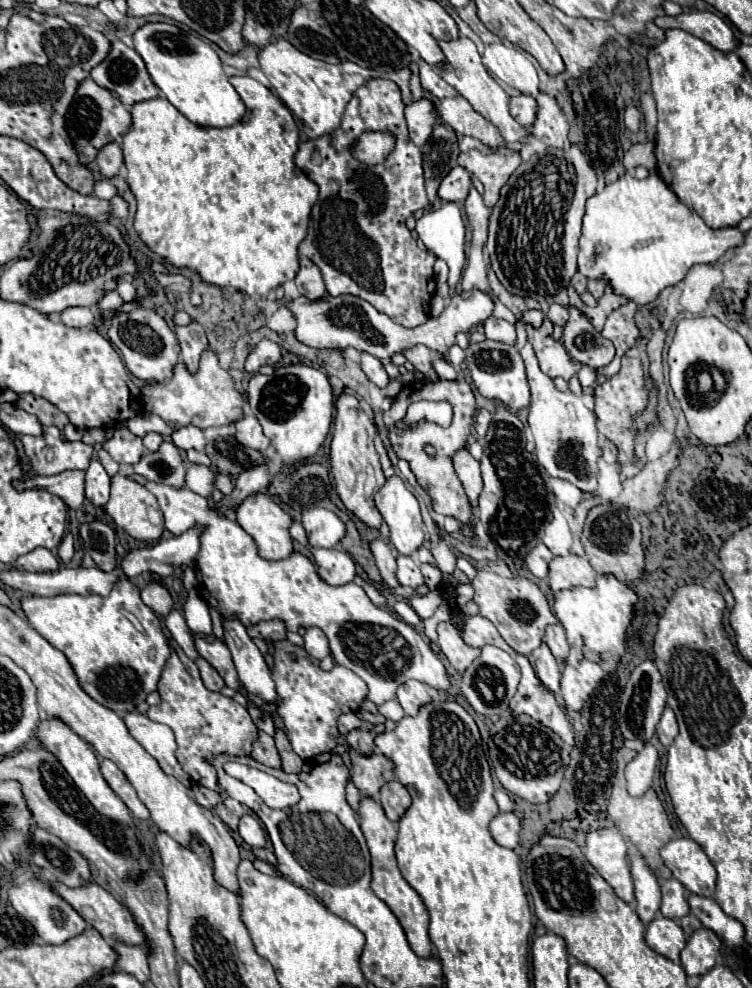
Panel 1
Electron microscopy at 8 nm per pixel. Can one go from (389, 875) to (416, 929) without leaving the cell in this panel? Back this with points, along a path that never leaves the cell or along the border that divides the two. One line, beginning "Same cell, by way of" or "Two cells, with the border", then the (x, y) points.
Same cell, by way of (403, 908)

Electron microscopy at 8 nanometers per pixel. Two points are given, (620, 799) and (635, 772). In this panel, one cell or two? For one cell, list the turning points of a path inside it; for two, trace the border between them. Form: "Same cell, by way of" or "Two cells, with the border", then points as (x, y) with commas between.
Two cells, with the border (637, 753), (637, 756), (625, 767), (625, 779), (627, 780), (628, 792), (632, 796), (643, 796), (647, 791), (649, 791), (651, 787), (654, 787)

